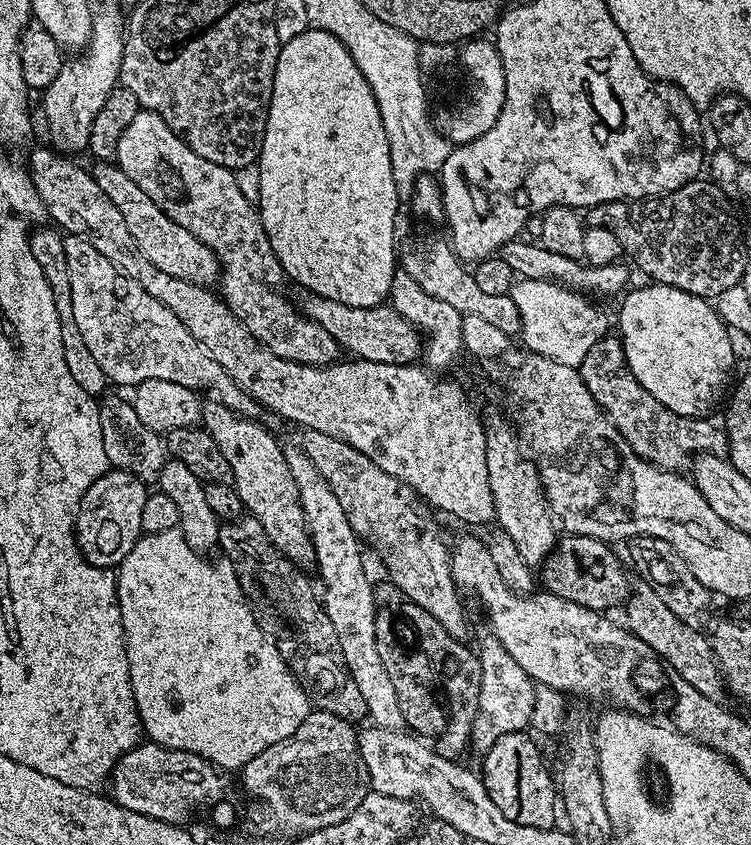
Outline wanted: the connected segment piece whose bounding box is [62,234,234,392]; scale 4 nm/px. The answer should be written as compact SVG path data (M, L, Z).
M71 234L63 237L64 258L66 260L66 274L70 278L70 294L74 306L74 322L78 326L78 334L82 334L82 342L86 342L86 350L94 354L94 362L102 366L105 377L116 384L135 386L146 379L165 379L166 382L181 384L184 388L200 390L203 384L213 384L220 392L233 391L234 385L227 372L218 366L218 362L201 346L158 302L158 298L150 298L138 282L134 282L121 269L112 263L106 254L102 254L91 239Z

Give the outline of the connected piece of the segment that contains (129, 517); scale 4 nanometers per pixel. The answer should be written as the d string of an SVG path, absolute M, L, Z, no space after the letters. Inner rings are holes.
M112 468L103 472L100 479L93 482L90 490L86 490L82 498L80 509L76 511L76 545L80 547L80 553L84 555L86 562L105 570L112 570L112 567L115 569L122 564L142 535L142 506L146 506L148 493L145 481L122 468Z

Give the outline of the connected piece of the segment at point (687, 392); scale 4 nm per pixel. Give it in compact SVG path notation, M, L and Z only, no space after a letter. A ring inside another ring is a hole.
M655 282L645 285L645 288L634 289L620 304L618 339L625 365L646 391L654 394L662 406L670 409L673 417L704 416L720 399L725 399L724 387L728 384L728 375L734 366L726 325L705 297L686 294L677 288Z

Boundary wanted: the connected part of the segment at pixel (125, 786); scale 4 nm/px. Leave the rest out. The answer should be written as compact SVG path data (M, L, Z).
M141 742L111 765L107 780L113 804L154 820L168 822L177 815L177 800L186 783L186 774L179 753L163 748L160 744Z

